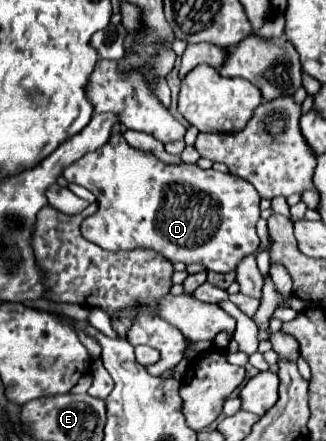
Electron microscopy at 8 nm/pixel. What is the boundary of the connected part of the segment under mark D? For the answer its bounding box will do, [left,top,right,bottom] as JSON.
[64,135,260,273]

